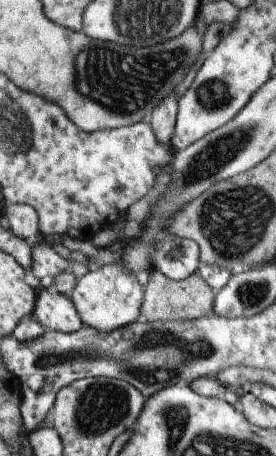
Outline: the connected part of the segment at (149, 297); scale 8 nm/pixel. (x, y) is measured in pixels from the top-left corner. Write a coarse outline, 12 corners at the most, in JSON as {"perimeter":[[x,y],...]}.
{"perimeter":[[153,269],[140,316],[149,323],[196,320],[211,312],[199,274],[175,281]]}

